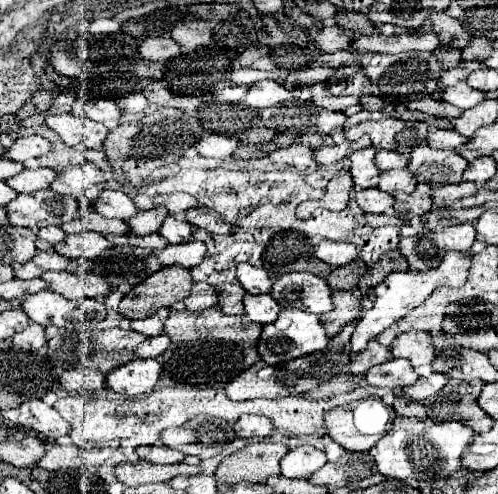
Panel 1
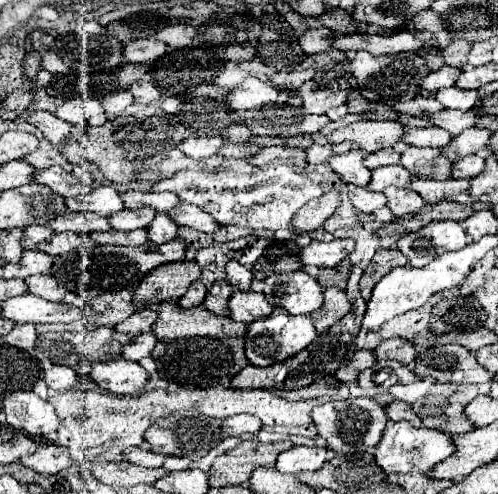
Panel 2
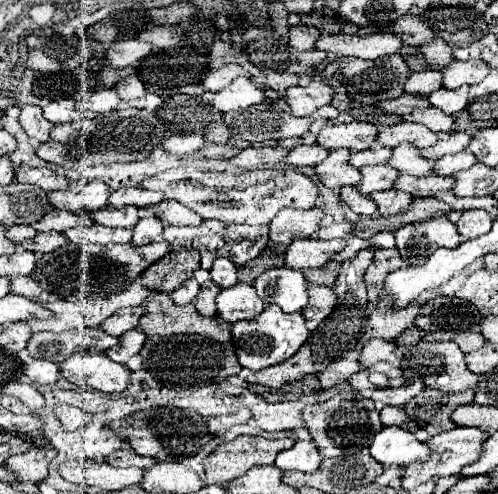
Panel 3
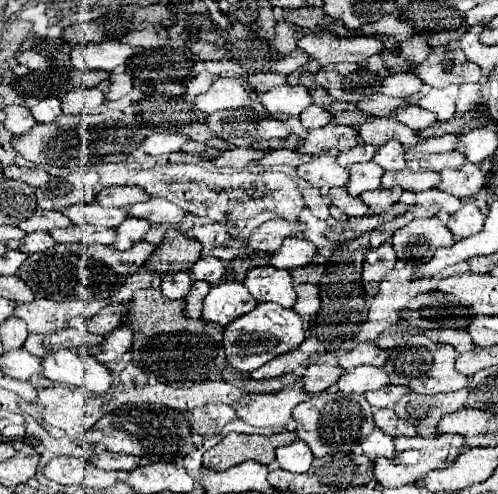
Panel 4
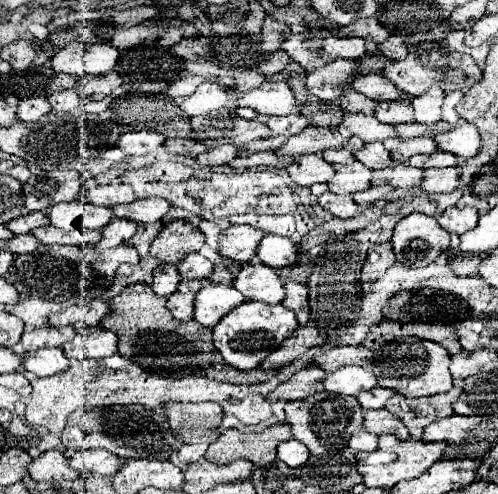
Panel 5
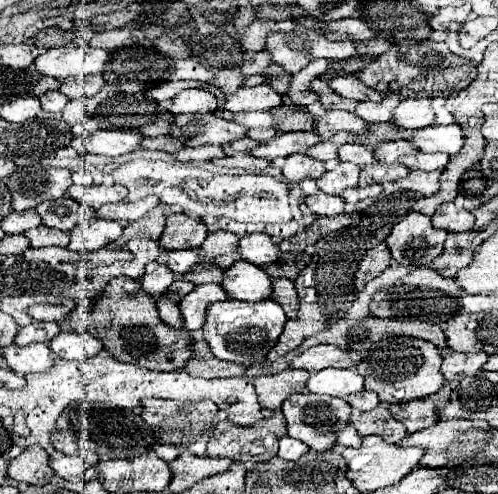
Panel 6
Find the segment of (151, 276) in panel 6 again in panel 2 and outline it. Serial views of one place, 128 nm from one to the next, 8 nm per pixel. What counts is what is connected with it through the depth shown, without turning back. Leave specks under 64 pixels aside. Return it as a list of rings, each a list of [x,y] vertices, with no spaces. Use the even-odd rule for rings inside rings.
[[[196,280],[196,282],[188,288],[188,292],[178,300],[178,304],[180,304],[182,308],[190,308],[190,306],[202,304],[204,298],[206,298],[206,286]]]

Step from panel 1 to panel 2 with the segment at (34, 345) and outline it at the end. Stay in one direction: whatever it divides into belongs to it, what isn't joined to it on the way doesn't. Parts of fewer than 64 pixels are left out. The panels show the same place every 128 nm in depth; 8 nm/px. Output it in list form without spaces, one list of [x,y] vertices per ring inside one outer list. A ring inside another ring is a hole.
[[[16,324],[4,336],[4,342],[14,348],[20,348],[20,350],[30,350],[30,348],[34,348],[34,342],[36,342],[36,330],[32,324]]]

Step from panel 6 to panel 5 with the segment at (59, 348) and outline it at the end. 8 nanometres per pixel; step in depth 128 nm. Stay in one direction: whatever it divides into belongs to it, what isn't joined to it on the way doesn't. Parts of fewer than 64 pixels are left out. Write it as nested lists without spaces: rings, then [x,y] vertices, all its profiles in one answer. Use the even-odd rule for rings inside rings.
[[[86,328],[84,332],[78,332],[72,340],[62,344],[64,354],[68,354],[70,358],[92,358],[92,360],[102,360],[106,356],[116,354],[116,344],[118,338],[114,332],[110,330],[98,330],[94,334],[90,334],[92,328]]]

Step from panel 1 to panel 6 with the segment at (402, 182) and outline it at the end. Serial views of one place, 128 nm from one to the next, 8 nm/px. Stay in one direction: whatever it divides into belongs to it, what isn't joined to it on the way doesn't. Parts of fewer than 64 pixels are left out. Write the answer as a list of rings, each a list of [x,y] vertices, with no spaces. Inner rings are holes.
[[[340,162],[330,172],[324,172],[324,176],[316,180],[316,184],[326,194],[340,194],[342,190],[358,184],[358,174],[360,174],[360,168],[356,164]]]

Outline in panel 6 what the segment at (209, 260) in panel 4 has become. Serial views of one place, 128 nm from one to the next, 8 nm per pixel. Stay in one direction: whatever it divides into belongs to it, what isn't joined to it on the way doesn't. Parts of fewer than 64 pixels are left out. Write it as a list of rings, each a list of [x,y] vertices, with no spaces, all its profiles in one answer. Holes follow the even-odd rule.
[[[170,250],[170,252],[166,252],[166,266],[178,276],[190,272],[196,262],[200,262],[200,256],[196,250]]]

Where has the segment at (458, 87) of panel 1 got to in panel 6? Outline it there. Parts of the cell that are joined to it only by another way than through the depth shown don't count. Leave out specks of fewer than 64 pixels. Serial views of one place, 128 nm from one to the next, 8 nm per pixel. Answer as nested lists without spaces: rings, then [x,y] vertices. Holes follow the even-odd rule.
[[[408,98],[400,102],[390,120],[396,128],[416,130],[434,124],[434,114],[430,108],[430,98]]]

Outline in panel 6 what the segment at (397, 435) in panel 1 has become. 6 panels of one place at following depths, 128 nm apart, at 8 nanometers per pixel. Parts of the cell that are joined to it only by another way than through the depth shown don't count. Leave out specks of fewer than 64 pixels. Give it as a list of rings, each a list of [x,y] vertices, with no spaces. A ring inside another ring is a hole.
[[[350,425],[343,431],[338,432],[336,442],[343,446],[360,447],[362,444],[362,437],[360,437],[355,428]]]

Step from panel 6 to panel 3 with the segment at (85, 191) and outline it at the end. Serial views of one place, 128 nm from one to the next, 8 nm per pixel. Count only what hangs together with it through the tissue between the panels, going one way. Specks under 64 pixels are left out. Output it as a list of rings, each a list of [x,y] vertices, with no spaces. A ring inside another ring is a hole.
[[[122,188],[110,194],[108,206],[110,208],[122,208],[122,206],[138,206],[138,208],[146,208],[146,206],[154,206],[160,200],[164,200],[164,196],[160,192],[152,192],[152,190],[144,190],[144,188]]]

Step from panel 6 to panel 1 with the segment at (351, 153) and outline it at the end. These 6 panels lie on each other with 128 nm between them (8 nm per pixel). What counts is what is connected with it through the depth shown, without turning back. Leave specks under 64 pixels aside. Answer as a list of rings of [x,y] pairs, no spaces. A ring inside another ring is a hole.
[[[430,146],[414,148],[408,158],[408,168],[414,172],[418,182],[424,182],[432,188],[460,184],[466,166],[468,162],[454,150],[434,150]]]

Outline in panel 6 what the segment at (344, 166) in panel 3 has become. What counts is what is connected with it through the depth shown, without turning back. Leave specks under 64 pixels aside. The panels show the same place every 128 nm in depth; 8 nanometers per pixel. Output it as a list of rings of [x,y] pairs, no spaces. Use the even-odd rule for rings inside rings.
[[[292,154],[284,160],[282,176],[288,182],[300,182],[304,178],[320,178],[324,174],[322,162],[306,156],[306,154]]]

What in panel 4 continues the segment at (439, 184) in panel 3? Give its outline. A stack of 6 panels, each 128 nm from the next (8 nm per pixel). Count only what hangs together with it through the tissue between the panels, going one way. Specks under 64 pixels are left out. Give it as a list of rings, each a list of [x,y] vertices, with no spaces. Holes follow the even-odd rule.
[[[408,168],[400,170],[400,172],[386,172],[382,176],[382,186],[384,188],[392,188],[392,186],[402,186],[404,190],[412,190],[412,192],[422,192],[422,190],[430,190],[440,182],[440,174],[438,172],[430,172],[430,170],[418,170],[412,172]]]

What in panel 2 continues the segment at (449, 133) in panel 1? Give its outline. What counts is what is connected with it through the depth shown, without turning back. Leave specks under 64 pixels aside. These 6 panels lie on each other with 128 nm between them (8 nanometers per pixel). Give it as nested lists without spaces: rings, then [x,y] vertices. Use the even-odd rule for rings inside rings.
[[[410,128],[404,132],[404,136],[400,138],[406,144],[412,146],[432,146],[432,148],[444,148],[450,142],[450,134],[444,132],[442,128]]]

